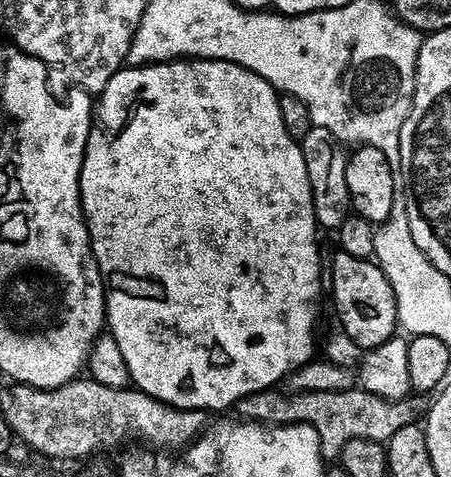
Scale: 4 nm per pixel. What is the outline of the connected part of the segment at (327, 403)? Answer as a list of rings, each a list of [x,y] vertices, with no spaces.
[[[279,388],[258,390],[236,402],[233,410],[240,419],[261,422],[269,426],[284,426],[294,422],[309,424],[317,432],[324,459],[338,459],[339,453],[349,444],[349,440],[373,440],[386,442],[400,428],[416,425],[424,417],[425,402],[419,396],[408,396],[397,400],[385,400],[373,396],[362,388],[345,392],[301,392],[289,394]]]

